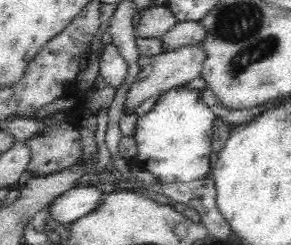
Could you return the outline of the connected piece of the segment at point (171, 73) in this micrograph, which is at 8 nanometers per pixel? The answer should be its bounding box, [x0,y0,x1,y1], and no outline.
[122,43,204,115]

